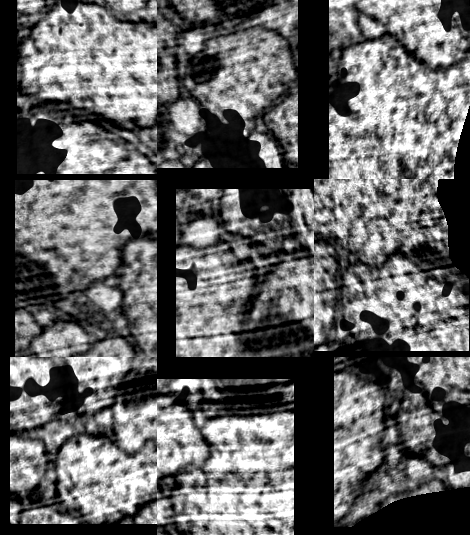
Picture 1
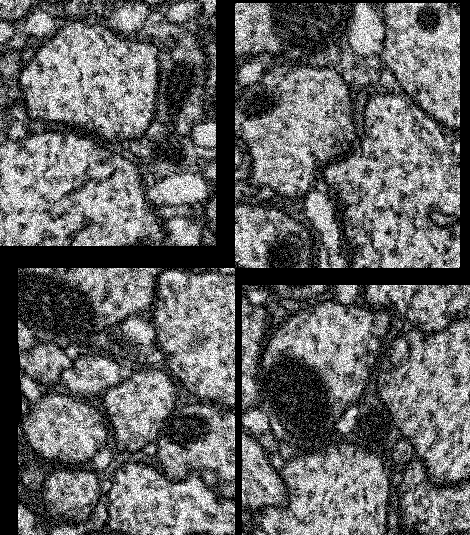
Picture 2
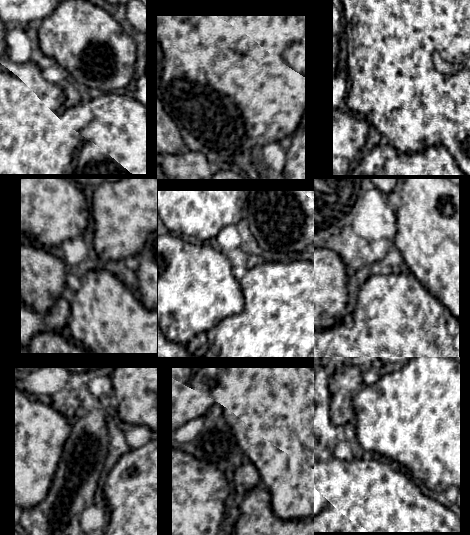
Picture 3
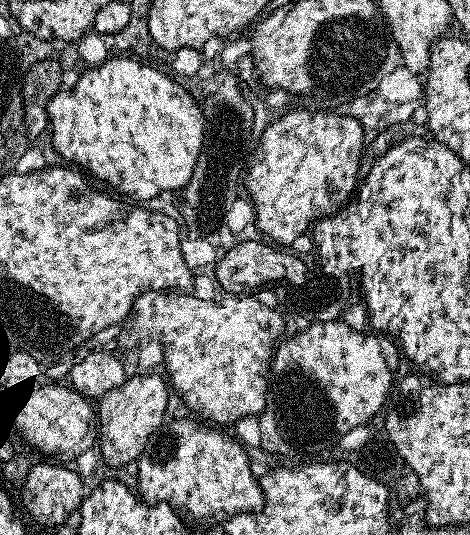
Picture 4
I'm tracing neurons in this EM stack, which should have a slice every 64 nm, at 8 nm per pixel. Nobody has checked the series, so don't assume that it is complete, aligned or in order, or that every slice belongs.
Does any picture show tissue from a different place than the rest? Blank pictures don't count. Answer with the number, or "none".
none

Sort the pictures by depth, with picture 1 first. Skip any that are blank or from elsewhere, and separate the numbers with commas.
1, 2, 3, 4

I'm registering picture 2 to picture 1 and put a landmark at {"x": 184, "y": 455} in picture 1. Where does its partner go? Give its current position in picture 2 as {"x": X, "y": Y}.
{"x": 266, "y": 494}

